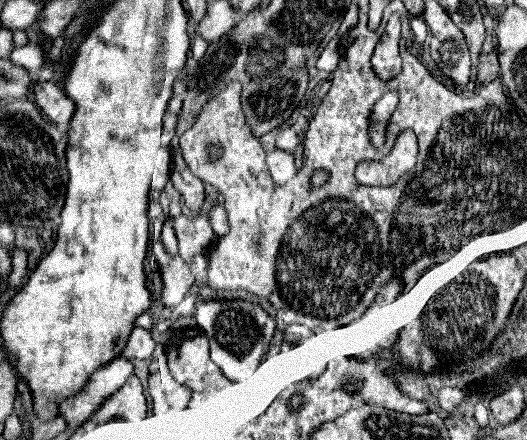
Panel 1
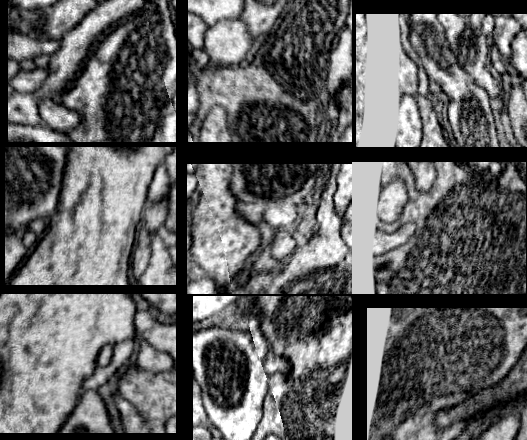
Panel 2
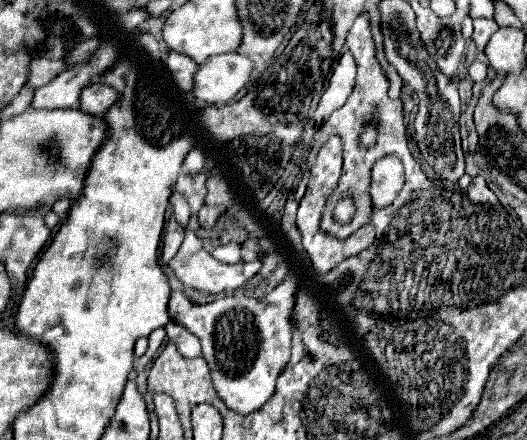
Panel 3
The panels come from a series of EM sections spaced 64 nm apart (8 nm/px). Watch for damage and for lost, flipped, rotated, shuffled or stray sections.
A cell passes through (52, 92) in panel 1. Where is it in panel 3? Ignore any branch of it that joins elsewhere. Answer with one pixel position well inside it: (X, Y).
(99, 99)

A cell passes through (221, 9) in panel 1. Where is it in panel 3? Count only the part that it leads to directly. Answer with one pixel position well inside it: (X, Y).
(219, 80)

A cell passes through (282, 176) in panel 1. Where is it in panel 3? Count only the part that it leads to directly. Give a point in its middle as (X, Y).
(246, 340)

